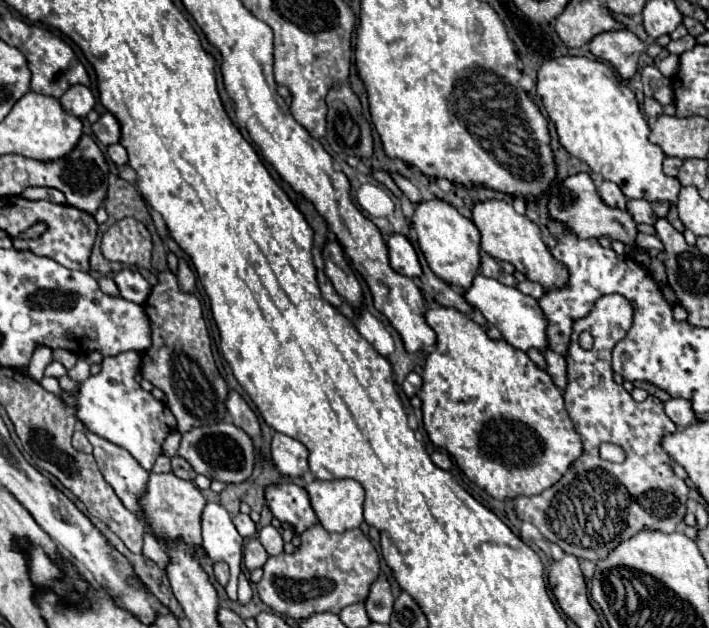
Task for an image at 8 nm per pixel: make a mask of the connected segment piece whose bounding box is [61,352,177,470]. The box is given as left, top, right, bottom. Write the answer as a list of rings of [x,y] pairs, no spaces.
[[[121,352],[119,356],[105,356],[101,362],[101,372],[81,382],[79,394],[75,398],[69,398],[65,392],[61,392],[61,398],[67,400],[67,404],[79,406],[77,418],[87,430],[129,450],[145,470],[151,470],[155,460],[161,456],[163,440],[177,428],[175,416],[171,416],[167,404],[155,400],[151,392],[145,392],[135,380],[139,370],[139,352]]]

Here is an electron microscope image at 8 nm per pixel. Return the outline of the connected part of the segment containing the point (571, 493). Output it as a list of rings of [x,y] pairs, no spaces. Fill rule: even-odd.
[[[619,294],[603,296],[595,302],[593,310],[587,318],[577,320],[571,334],[569,354],[567,354],[567,372],[569,372],[569,384],[565,388],[565,408],[573,420],[575,430],[581,436],[583,442],[583,454],[571,464],[567,474],[547,488],[545,492],[537,496],[517,496],[515,498],[515,512],[519,520],[531,522],[549,542],[555,542],[561,546],[563,552],[573,554],[583,560],[603,560],[609,556],[611,548],[617,548],[623,540],[629,540],[643,528],[659,530],[663,534],[677,532],[685,512],[687,512],[687,494],[689,488],[683,480],[679,480],[673,472],[673,462],[669,454],[661,446],[661,438],[667,434],[677,432],[677,426],[673,420],[665,414],[663,402],[655,396],[647,396],[643,402],[635,402],[631,394],[613,382],[613,370],[611,370],[611,350],[613,346],[627,334],[627,328],[631,328],[631,304],[623,300]],[[581,332],[589,332],[593,336],[593,348],[583,350],[579,346]],[[601,442],[613,442],[625,448],[627,458],[623,464],[607,462],[599,456],[599,444]]]

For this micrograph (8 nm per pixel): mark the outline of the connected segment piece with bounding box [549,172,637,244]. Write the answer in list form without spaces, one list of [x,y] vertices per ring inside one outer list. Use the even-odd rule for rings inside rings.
[[[581,172],[575,174],[555,186],[551,186],[551,198],[549,198],[549,214],[555,220],[561,220],[569,226],[571,232],[575,232],[579,238],[601,238],[601,236],[611,236],[613,240],[621,240],[623,244],[633,244],[635,236],[637,236],[637,224],[631,218],[631,214],[627,210],[619,210],[619,208],[611,208],[607,206],[591,176]]]

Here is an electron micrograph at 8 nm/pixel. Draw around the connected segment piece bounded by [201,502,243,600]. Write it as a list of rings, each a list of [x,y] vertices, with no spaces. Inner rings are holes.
[[[207,502],[203,510],[203,546],[213,562],[227,562],[231,568],[231,578],[227,584],[227,594],[237,600],[237,576],[243,562],[243,538],[239,536],[229,512],[221,504]]]

